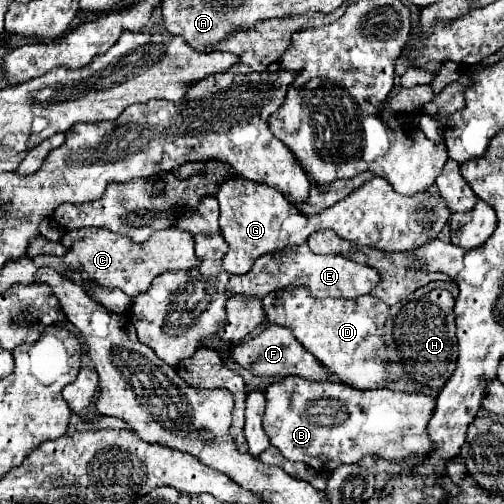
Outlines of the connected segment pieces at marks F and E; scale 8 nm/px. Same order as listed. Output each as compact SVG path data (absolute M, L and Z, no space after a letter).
M269 325L263 333L259 333L251 341L233 345L229 349L229 357L235 363L239 363L241 367L253 371L255 375L269 375L269 377L299 375L299 377L313 379L313 381L325 381L325 377L323 377L325 367L309 351L305 351L305 347L301 343L295 341L295 337L293 337L293 333L289 329L279 327L279 325Z
M309 245L289 247L275 253L261 255L253 269L245 275L231 275L229 279L229 297L233 295L247 295L247 297L259 297L283 289L283 287L295 287L305 285L309 289L309 295L315 297L343 297L353 299L359 295L369 295L369 291L381 281L379 271L369 265L359 265L343 255L315 255Z

